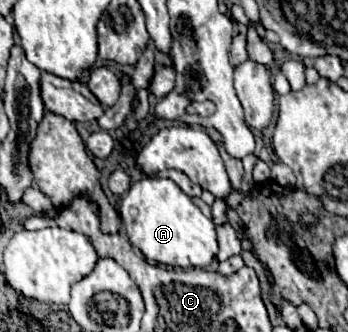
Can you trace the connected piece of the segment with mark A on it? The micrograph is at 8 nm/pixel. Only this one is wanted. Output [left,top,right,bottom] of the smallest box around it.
[119,178,217,266]

